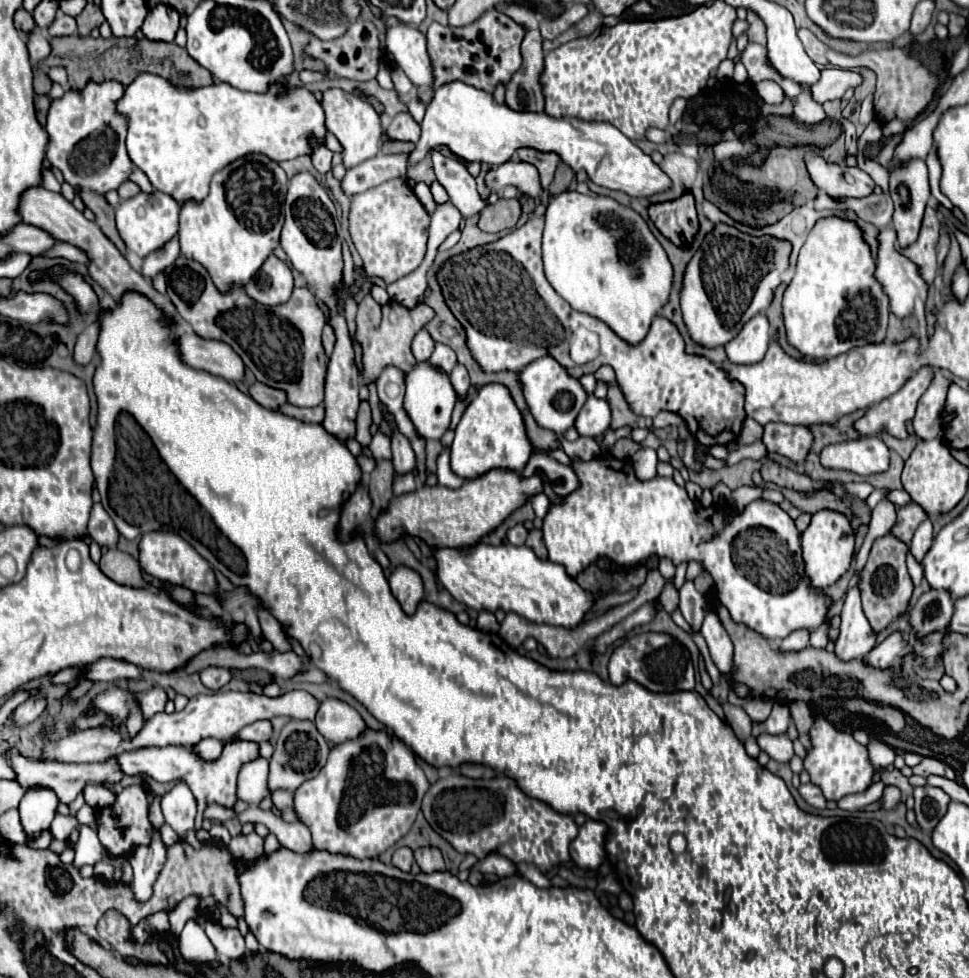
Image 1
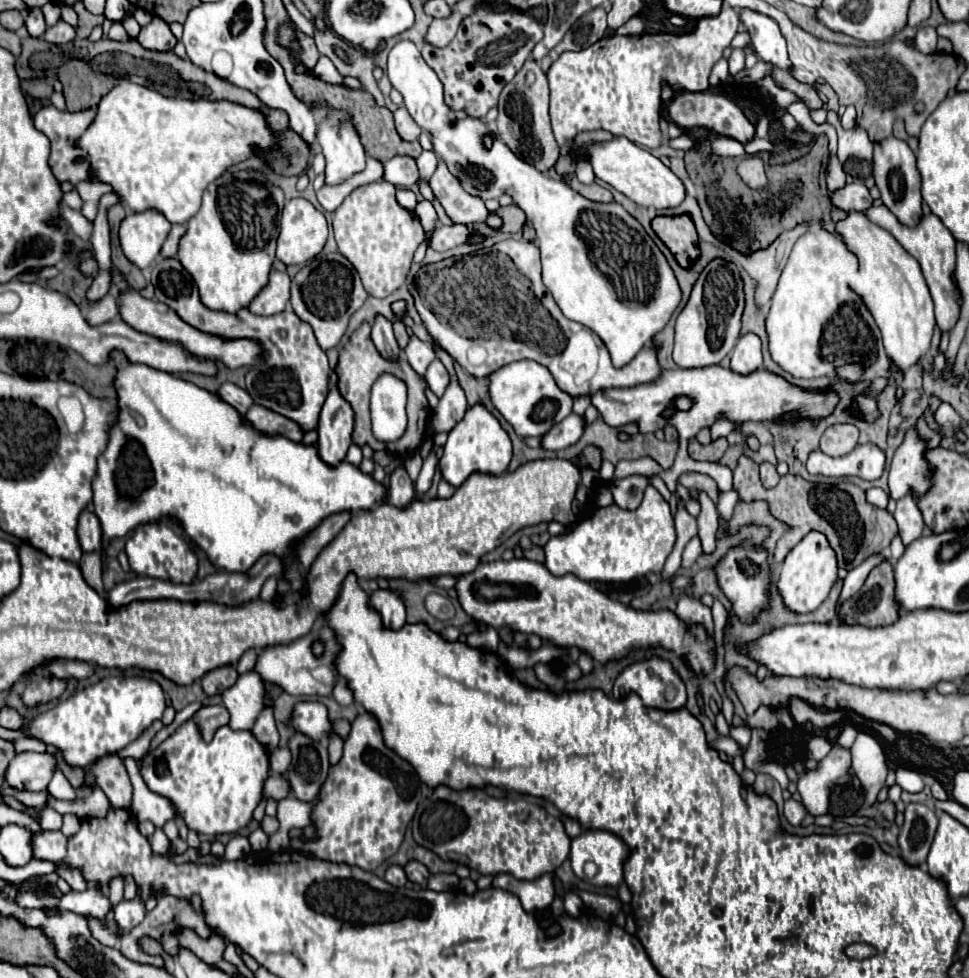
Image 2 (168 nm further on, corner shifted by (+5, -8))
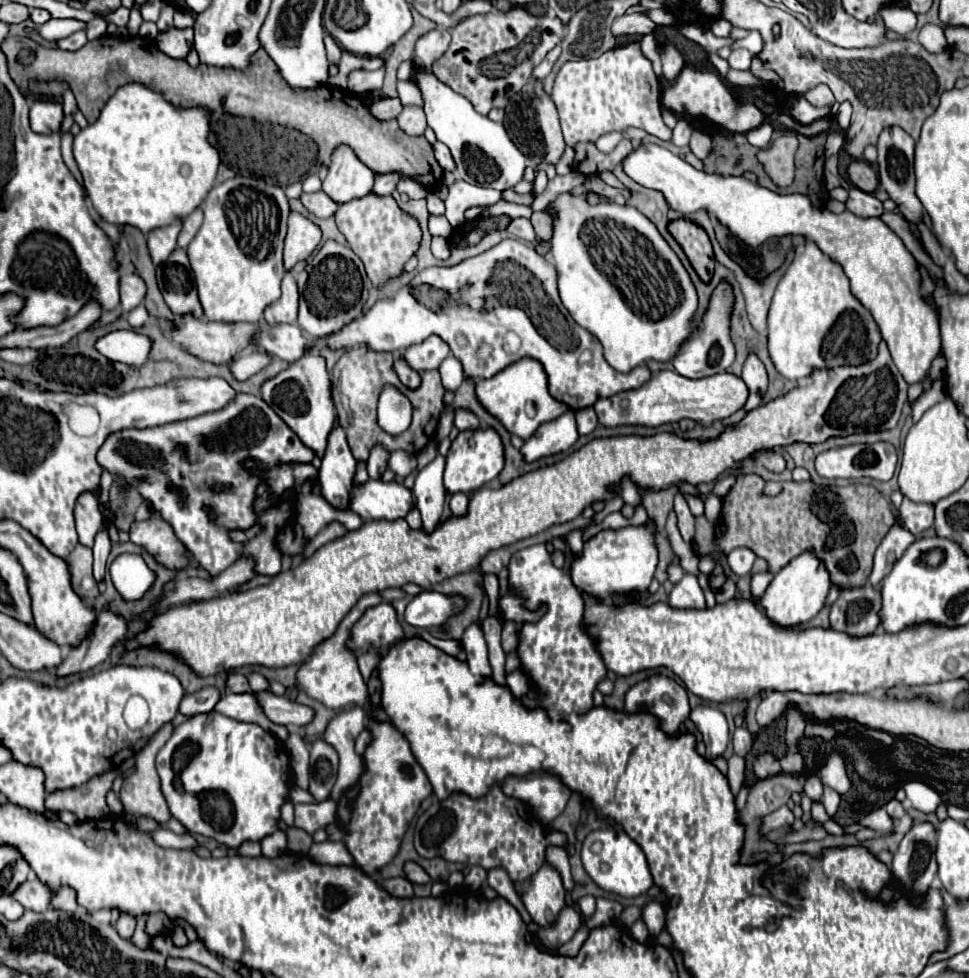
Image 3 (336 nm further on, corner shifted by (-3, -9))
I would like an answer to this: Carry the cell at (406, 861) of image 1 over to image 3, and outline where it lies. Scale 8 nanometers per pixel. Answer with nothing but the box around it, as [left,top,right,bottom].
[384,877,412,897]

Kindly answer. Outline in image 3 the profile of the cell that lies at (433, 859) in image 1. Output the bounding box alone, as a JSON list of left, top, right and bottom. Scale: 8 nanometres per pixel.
[404,863,430,883]

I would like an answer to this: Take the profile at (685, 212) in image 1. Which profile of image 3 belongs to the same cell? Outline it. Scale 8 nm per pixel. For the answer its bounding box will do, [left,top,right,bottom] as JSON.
[668,219,716,283]

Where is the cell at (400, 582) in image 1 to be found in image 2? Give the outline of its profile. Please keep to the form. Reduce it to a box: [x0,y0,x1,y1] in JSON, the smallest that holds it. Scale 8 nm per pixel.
[370,590,406,630]

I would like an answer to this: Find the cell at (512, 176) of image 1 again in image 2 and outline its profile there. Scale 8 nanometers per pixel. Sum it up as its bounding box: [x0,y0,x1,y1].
[388,40,682,368]

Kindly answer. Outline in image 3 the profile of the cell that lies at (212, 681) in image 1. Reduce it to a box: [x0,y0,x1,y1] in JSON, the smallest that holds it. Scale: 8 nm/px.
[226,673,250,693]

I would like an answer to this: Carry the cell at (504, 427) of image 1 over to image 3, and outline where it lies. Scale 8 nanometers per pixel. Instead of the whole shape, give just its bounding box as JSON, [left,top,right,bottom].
[444,429,504,493]

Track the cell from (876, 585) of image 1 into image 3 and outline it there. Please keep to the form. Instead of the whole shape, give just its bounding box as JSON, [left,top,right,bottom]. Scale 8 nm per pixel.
[830,587,880,635]

